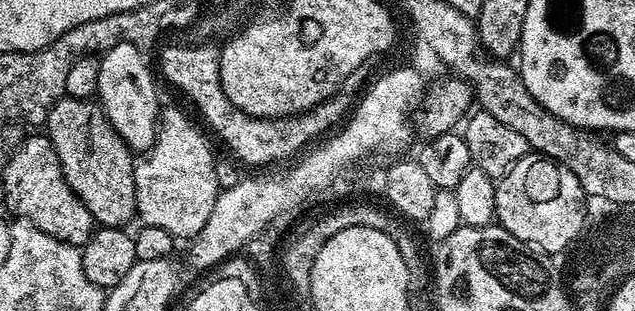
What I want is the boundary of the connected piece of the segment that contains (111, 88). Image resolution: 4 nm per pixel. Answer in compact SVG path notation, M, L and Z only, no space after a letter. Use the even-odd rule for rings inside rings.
M123 43L114 45L99 56L96 95L104 116L133 153L147 153L156 140L156 124L162 103L156 100L156 83L152 71L144 64L141 48Z

